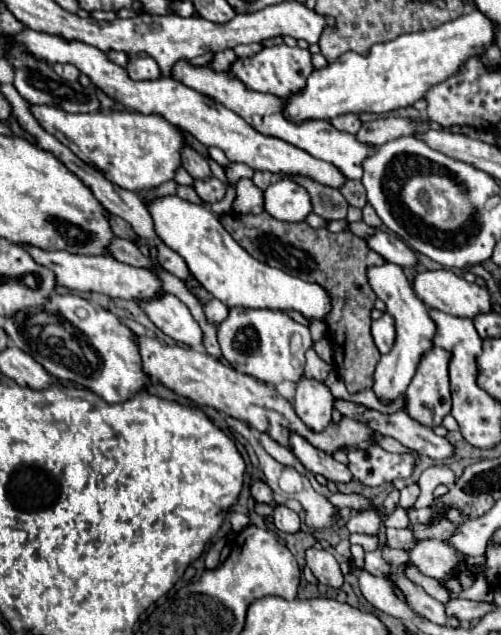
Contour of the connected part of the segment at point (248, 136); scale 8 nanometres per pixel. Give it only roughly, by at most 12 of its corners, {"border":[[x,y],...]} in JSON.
{"border":[[24,29],[38,59],[72,63],[118,103],[160,115],[254,171],[346,179],[258,133],[234,111],[160,77],[132,81],[86,43]]}

